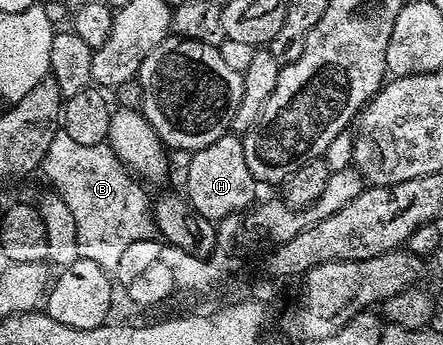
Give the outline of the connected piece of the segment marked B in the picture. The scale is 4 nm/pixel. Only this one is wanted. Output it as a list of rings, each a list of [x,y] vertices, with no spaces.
[[[61,127],[44,157],[41,173],[55,187],[54,192],[68,204],[77,222],[80,257],[92,260],[105,270],[114,271],[130,244],[137,239],[158,236],[150,198],[147,199],[141,189],[142,184],[123,167],[108,142],[80,144]]]

